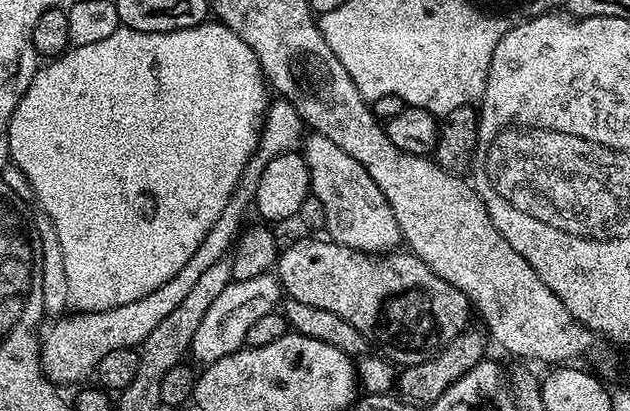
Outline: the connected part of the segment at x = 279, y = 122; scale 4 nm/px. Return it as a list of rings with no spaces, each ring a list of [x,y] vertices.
[[[282,100],[272,101],[263,112],[263,127],[259,133],[257,148],[253,148],[253,156],[249,156],[249,161],[245,163],[245,168],[233,188],[233,196],[229,204],[225,204],[225,212],[221,212],[213,228],[209,228],[200,247],[189,257],[185,266],[156,291],[149,292],[147,296],[132,303],[121,304],[120,307],[107,311],[71,312],[66,316],[56,317],[52,321],[55,323],[48,330],[46,327],[39,343],[39,362],[46,378],[59,388],[64,388],[63,386],[69,385],[70,382],[83,384],[94,375],[101,356],[114,352],[117,348],[141,347],[153,328],[156,328],[169,312],[180,307],[181,300],[192,291],[204,271],[234,247],[235,239],[239,237],[245,224],[243,217],[246,216],[247,210],[249,214],[249,204],[255,201],[257,184],[261,184],[261,172],[265,172],[269,160],[298,151],[304,137],[303,117],[299,115],[297,108]]]

